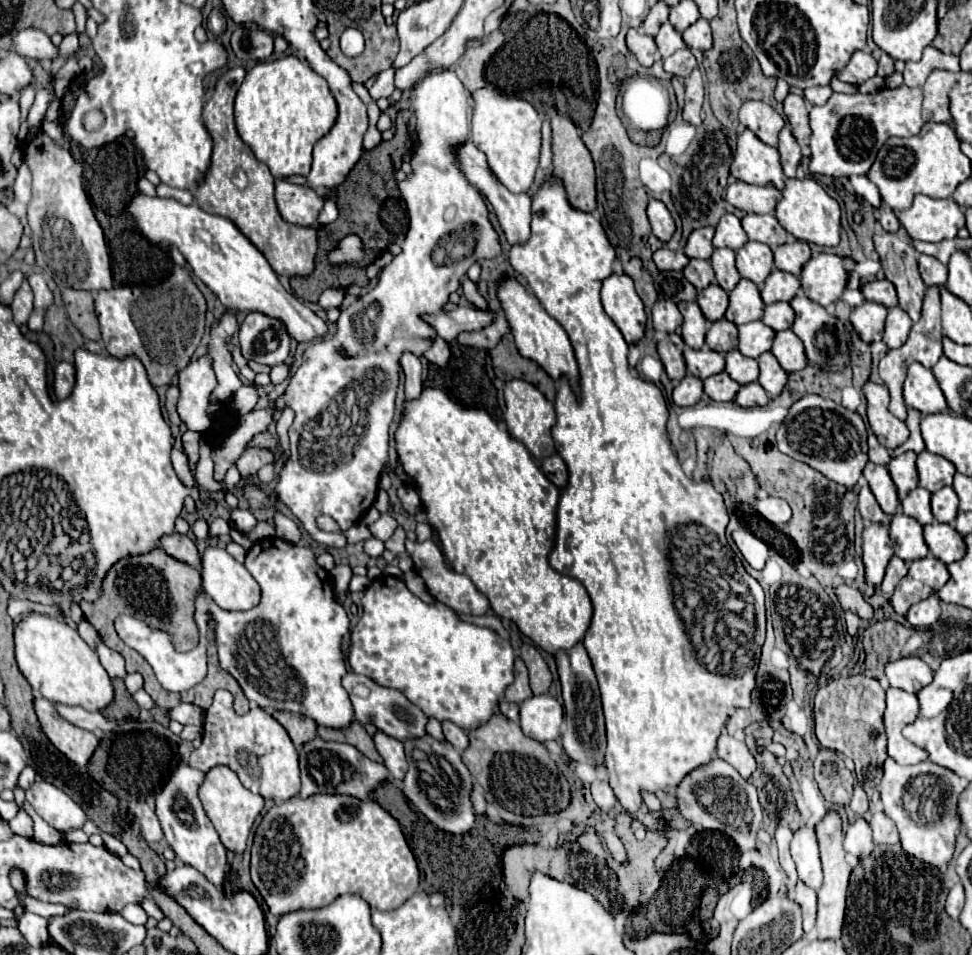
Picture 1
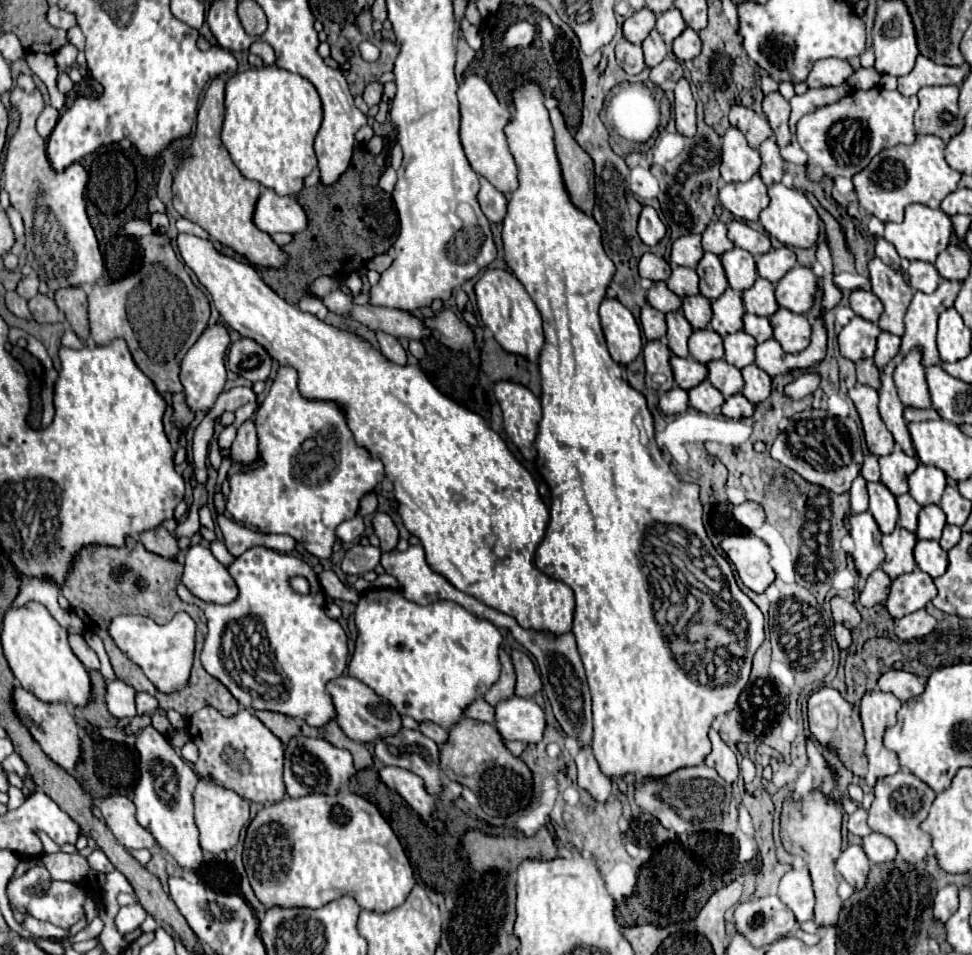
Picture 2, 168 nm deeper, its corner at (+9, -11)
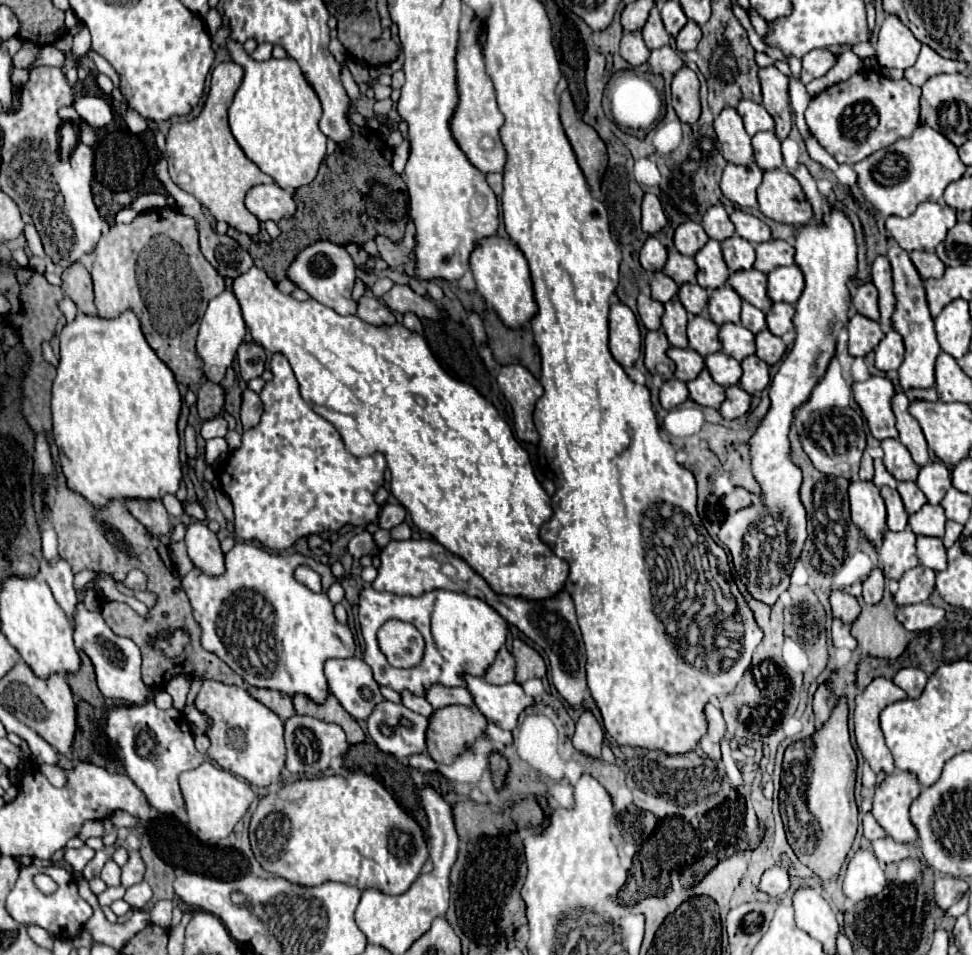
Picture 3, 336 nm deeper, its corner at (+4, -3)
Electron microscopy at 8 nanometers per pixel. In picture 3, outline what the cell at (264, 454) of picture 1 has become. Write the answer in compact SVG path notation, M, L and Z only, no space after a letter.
M249 388L243 390L241 398L243 398L243 402L241 402L241 424L247 430L247 428L253 428L259 424L259 418L263 414L263 404L261 404L259 394L255 394Z

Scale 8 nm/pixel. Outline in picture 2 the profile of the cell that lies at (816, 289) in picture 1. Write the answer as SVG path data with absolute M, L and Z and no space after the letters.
M796 266L776 284L776 300L796 314L806 314L814 306L818 282L820 278L816 278L810 268Z

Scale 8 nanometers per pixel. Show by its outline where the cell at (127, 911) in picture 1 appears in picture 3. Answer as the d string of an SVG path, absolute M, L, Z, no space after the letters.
M145 880L127 888L125 902L129 906L133 906L133 908L145 908L149 900L151 900L151 886Z

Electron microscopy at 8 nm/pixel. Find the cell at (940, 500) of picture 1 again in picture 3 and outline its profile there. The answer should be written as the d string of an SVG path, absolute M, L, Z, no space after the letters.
M925 504L919 512L909 516L909 526L917 536L937 536L943 538L945 534L945 512L941 506Z

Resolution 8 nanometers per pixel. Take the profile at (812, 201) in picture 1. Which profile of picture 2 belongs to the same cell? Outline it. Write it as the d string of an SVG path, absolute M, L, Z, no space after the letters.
M774 184L768 190L770 194L770 206L762 210L760 214L760 224L764 230L780 240L784 246L792 248L812 248L818 242L818 234L822 228L822 218L818 216L816 208L810 204L810 200L796 188L786 188L784 184Z

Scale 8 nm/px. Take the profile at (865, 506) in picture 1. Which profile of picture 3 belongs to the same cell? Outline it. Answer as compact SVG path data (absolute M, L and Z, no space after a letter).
M865 450L865 454L863 454L863 458L861 458L859 478L861 478L861 480L871 480L871 478L873 478L873 458L869 456L867 450Z

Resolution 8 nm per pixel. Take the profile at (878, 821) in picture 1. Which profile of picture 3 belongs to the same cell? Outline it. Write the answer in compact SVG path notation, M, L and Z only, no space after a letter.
M881 838L881 840L873 840L873 850L875 856L881 864L891 864L891 862L901 862L909 856L909 848L905 844L895 842L893 838Z

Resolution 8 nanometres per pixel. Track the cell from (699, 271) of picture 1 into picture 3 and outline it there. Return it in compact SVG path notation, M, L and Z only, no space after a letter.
M675 248L669 250L669 258L667 264L663 268L663 272L673 278L679 286L685 282L695 282L695 274L697 274L697 264L691 256L681 256Z

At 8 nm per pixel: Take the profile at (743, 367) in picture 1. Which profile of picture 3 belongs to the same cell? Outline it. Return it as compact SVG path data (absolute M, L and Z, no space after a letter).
M723 352L705 356L705 368L709 370L711 378L725 388L737 384L741 378L741 364Z

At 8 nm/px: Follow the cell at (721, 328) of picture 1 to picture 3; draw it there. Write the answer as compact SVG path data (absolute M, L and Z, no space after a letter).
M697 314L689 318L687 338L689 338L689 348L697 350L701 356L709 356L721 350L719 326L713 324L713 320L705 314Z

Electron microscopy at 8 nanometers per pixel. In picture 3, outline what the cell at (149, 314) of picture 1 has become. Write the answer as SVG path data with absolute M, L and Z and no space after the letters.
M159 208L153 212L141 212L131 224L115 224L111 226L97 248L93 250L93 284L95 284L95 304L103 318L115 318L123 310L133 310L143 326L143 334L155 354L173 370L175 380L185 386L199 384L203 378L203 360L195 352L195 340L201 324L201 316L211 298L219 296L225 290L225 280L217 274L217 270L203 258L197 242L197 224L193 218L185 214L177 214L173 208Z

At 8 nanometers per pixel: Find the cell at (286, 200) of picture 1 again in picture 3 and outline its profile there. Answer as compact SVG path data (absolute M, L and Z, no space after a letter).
M277 184L253 186L245 196L245 206L261 222L265 220L279 222L281 218L289 218L295 212L295 202L291 194L281 190Z

